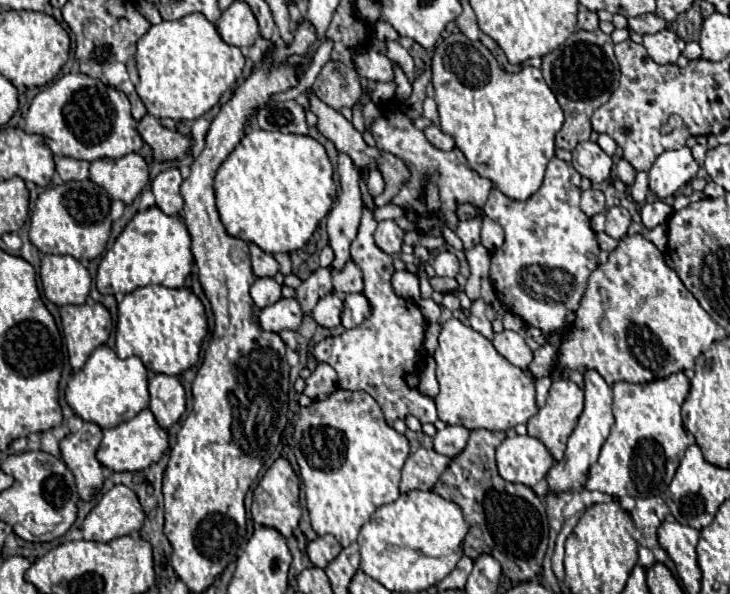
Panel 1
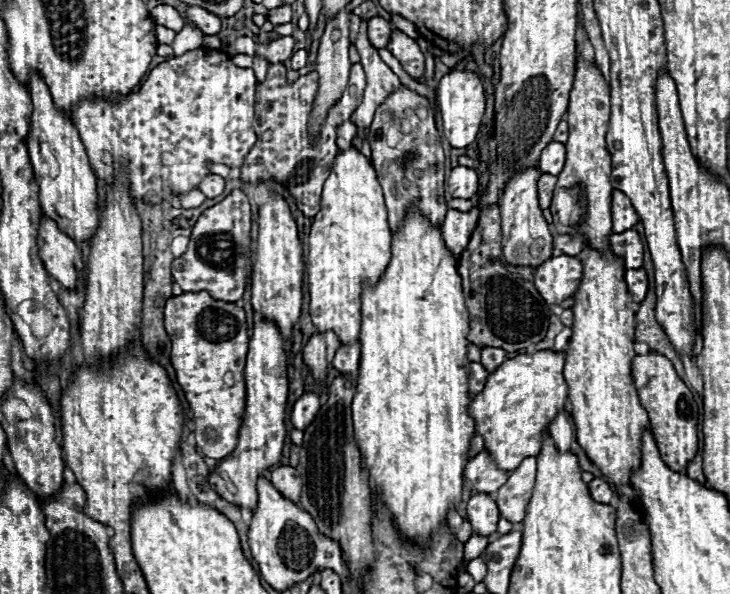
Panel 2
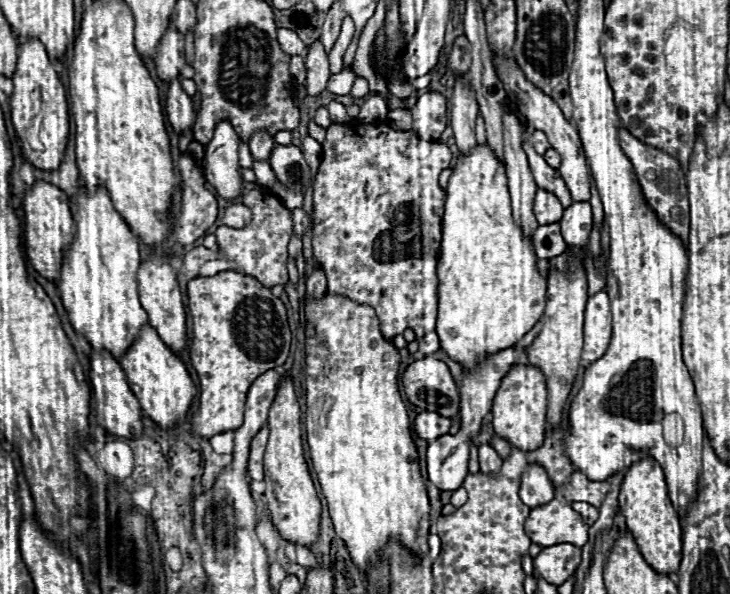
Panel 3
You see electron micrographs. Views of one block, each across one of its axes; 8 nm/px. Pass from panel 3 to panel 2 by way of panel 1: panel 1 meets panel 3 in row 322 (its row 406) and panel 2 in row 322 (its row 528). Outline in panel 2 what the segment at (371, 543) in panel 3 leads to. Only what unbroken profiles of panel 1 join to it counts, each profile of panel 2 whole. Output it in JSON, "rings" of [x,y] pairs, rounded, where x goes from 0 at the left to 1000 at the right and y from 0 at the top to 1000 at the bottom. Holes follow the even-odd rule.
{"rings":[[[479,246],[477,253],[466,256],[458,266],[455,290],[444,306],[438,354],[430,364],[423,394],[418,461],[425,497],[423,525],[436,556],[458,556],[466,576],[482,576],[493,566],[496,475],[499,471],[518,475],[518,468],[529,455],[534,441],[534,401],[537,401],[537,391],[532,384],[526,327],[523,327],[523,313],[518,306],[515,286],[493,253]]]}

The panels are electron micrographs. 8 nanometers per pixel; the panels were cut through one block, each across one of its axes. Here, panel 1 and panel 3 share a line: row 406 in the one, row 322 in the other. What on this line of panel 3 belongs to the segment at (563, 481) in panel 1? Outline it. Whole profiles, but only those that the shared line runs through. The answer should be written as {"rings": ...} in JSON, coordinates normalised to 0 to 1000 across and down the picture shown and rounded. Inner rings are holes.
{"rings":[[[816,492],[805,502],[803,525],[800,525],[800,582],[797,582],[797,606],[814,609],[819,606],[827,589],[833,586],[838,566],[838,532],[836,532],[836,508],[833,495]]]}

